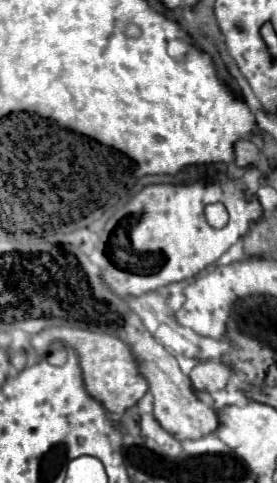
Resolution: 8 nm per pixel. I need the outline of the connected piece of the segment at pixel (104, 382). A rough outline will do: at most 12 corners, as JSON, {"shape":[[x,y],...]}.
{"shape":[[45,328],[29,350],[53,342],[77,352],[87,394],[123,414],[147,392],[131,350],[103,332]]}

